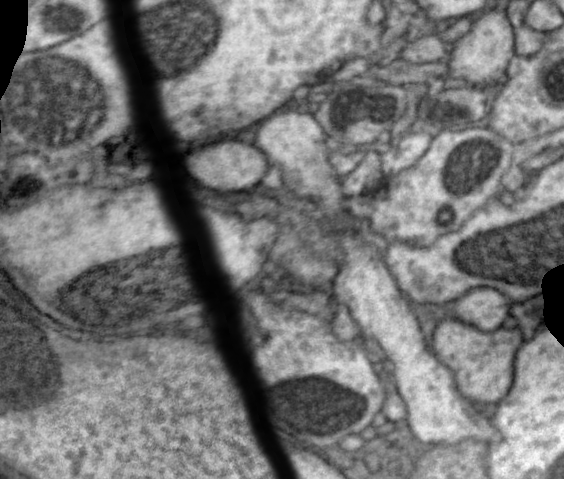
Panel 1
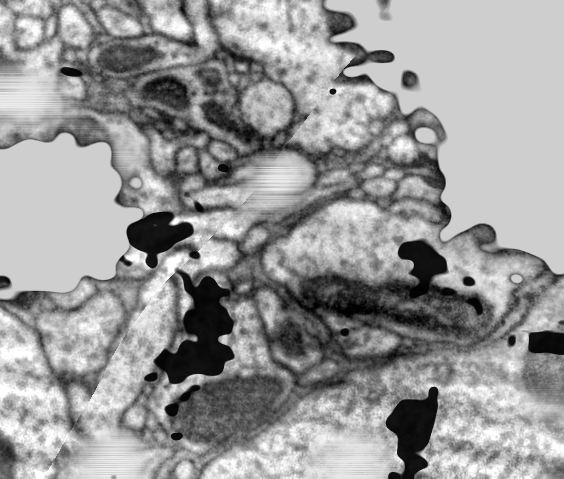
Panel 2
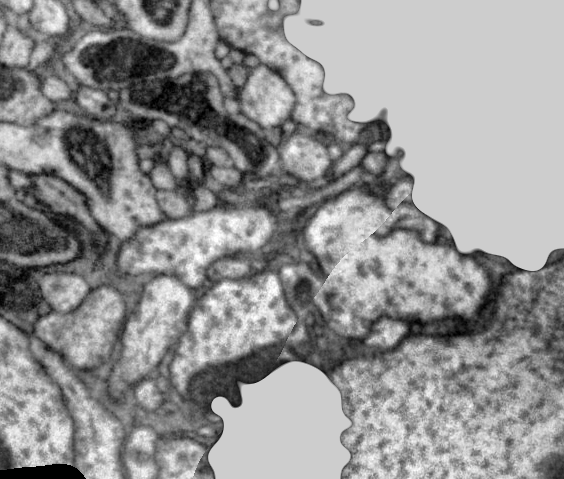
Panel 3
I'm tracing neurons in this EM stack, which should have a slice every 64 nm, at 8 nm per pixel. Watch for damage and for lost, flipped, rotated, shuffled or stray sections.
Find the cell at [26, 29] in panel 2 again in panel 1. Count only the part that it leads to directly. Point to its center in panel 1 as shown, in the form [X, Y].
[528, 41]

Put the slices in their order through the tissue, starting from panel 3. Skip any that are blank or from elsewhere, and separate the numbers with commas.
3, 2, 1

